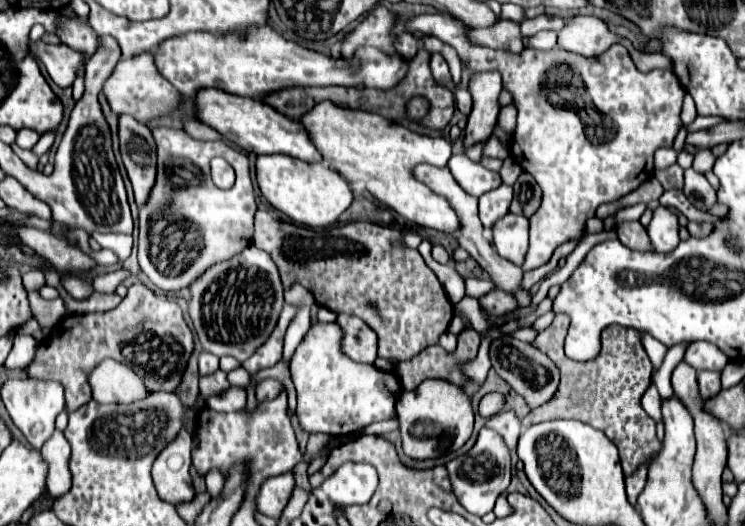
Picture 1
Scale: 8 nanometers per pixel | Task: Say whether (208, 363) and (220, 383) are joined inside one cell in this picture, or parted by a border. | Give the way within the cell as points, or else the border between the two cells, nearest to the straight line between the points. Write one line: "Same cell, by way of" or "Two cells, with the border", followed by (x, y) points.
Two cells, with the border (200, 377), (209, 375), (210, 373), (214, 374), (215, 372), (217, 372), (217, 370), (220, 370)

